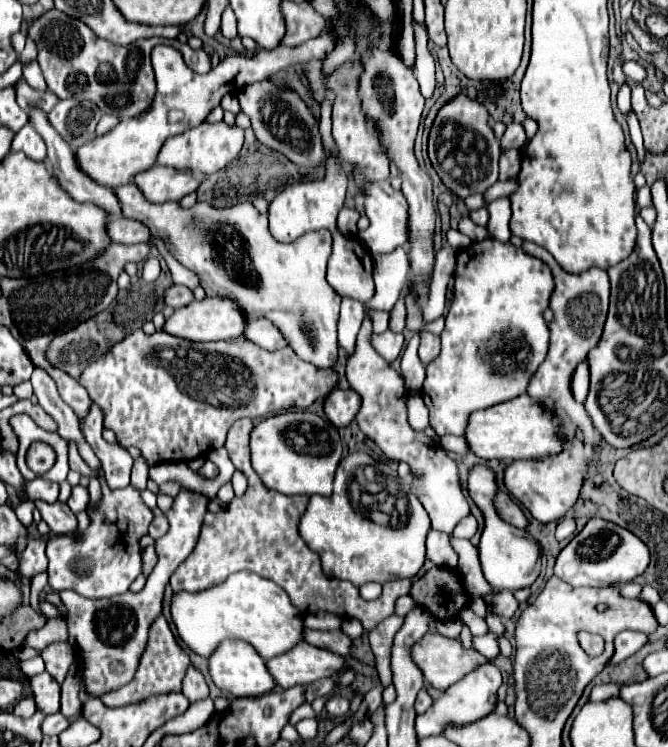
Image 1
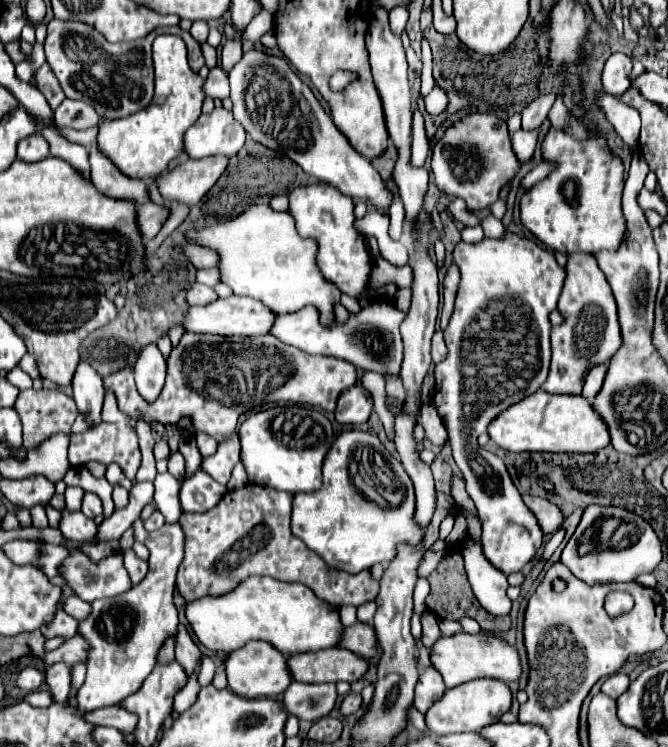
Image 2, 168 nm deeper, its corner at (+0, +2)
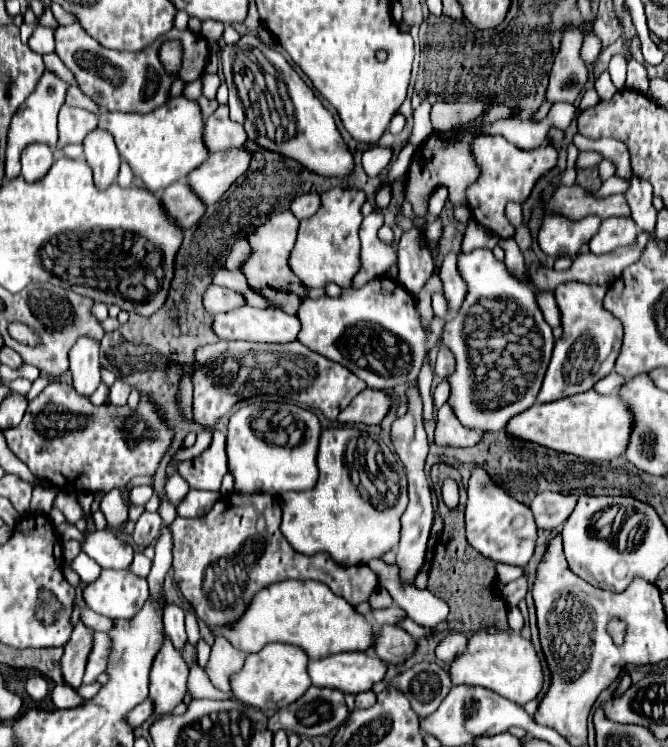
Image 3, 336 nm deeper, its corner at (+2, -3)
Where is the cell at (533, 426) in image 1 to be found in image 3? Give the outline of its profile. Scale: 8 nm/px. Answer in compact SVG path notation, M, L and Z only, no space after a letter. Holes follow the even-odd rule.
M589 390L555 402L533 404L527 412L513 416L505 432L517 440L531 440L533 444L543 444L555 452L567 452L585 460L613 460L625 454L631 424L631 414L617 396L601 396Z

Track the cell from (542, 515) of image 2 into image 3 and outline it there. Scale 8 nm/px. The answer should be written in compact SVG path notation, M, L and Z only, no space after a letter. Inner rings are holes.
M541 492L531 502L537 528L541 530L553 530L555 526L563 524L571 516L573 508L575 508L573 496L563 496L555 492Z

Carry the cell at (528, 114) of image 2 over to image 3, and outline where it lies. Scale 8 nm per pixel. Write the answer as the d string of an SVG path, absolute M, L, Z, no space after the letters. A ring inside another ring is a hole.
M565 26L563 42L549 74L545 102L573 102L579 96L581 88L587 82L587 68L579 58L581 42L583 34L579 30L569 30L569 26Z

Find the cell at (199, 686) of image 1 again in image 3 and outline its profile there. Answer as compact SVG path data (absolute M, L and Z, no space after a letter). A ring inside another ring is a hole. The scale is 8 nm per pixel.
M167 604L163 610L163 624L165 624L165 634L171 638L175 648L183 652L187 644L187 632L185 632L185 622L183 622L183 610L179 606Z

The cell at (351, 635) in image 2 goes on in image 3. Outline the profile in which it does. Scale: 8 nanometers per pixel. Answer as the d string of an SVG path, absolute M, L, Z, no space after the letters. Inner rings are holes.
M381 626L375 632L373 652L387 664L399 664L413 654L415 640L399 626Z

